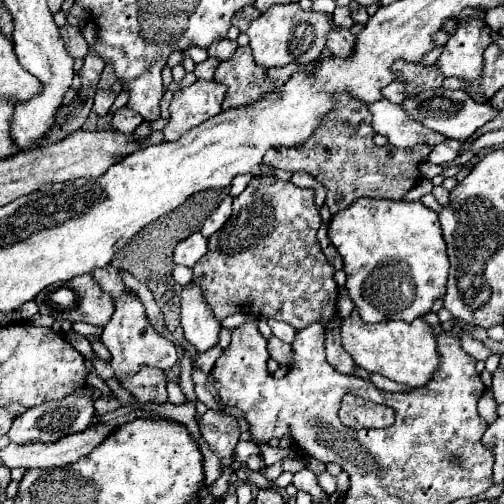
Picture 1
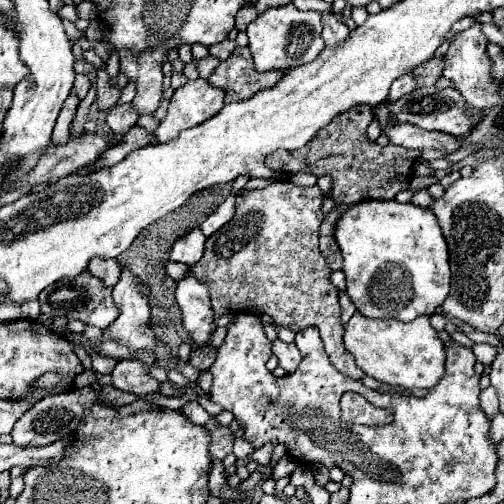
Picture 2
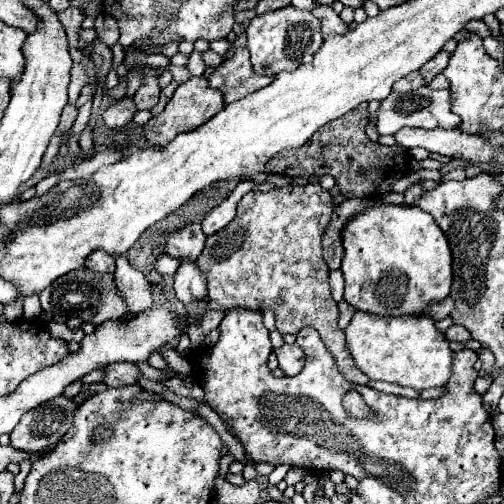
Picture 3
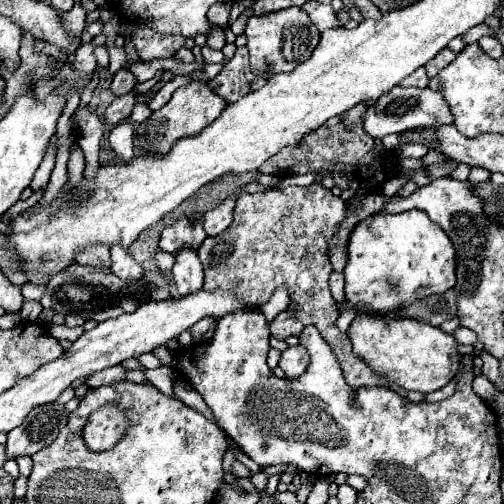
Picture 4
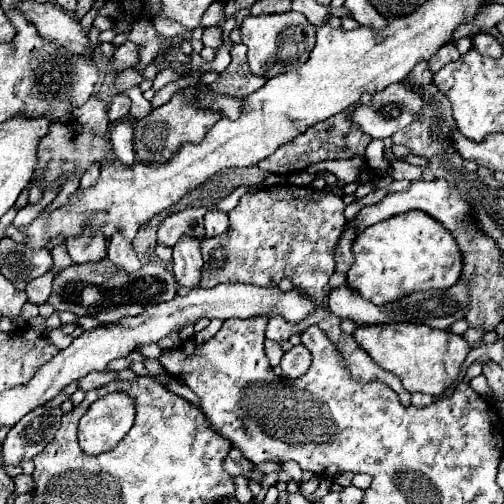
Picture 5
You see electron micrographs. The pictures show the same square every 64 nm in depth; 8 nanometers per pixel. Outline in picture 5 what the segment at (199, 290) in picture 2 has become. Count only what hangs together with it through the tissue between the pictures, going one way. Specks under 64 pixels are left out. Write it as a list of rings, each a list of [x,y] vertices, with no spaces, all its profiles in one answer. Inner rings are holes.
[[[184,234],[176,246],[172,248],[174,256],[174,276],[180,286],[196,288],[200,282],[200,268],[202,268],[202,254],[200,254],[202,238]]]

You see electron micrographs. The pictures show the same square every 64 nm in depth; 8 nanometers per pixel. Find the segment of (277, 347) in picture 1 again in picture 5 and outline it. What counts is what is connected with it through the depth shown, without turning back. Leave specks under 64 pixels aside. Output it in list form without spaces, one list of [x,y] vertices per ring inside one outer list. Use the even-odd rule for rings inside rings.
[[[298,344],[298,346],[292,346],[292,350],[284,352],[280,368],[282,368],[284,376],[288,376],[288,378],[300,378],[310,368],[310,362],[312,360],[310,360],[308,348],[304,344]]]

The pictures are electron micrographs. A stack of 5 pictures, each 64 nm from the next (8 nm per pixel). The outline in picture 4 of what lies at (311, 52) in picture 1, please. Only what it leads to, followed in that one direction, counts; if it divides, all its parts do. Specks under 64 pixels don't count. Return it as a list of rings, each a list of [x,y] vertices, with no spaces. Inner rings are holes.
[[[296,6],[272,14],[250,16],[244,34],[248,38],[246,46],[250,50],[250,68],[260,78],[270,78],[280,72],[292,72],[292,68],[308,60],[320,40],[318,28],[308,20],[308,14]]]

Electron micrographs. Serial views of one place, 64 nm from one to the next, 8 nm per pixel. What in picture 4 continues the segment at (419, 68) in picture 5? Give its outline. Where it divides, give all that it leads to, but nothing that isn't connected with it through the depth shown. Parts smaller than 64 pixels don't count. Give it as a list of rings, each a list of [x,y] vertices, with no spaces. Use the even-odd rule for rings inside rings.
[[[418,68],[416,72],[412,72],[412,76],[408,76],[406,80],[402,80],[402,86],[416,86],[416,88],[426,88],[430,82],[430,78],[426,76],[424,68]]]

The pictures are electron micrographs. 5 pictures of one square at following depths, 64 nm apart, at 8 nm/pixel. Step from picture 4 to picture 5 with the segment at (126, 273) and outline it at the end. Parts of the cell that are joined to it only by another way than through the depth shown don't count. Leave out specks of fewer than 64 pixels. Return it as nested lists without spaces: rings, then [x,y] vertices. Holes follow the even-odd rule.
[[[116,232],[112,236],[112,240],[108,244],[108,258],[118,268],[122,268],[126,272],[136,272],[142,266],[142,262],[138,260],[138,256],[136,256],[136,252],[132,248],[132,242],[128,242],[122,232]]]

